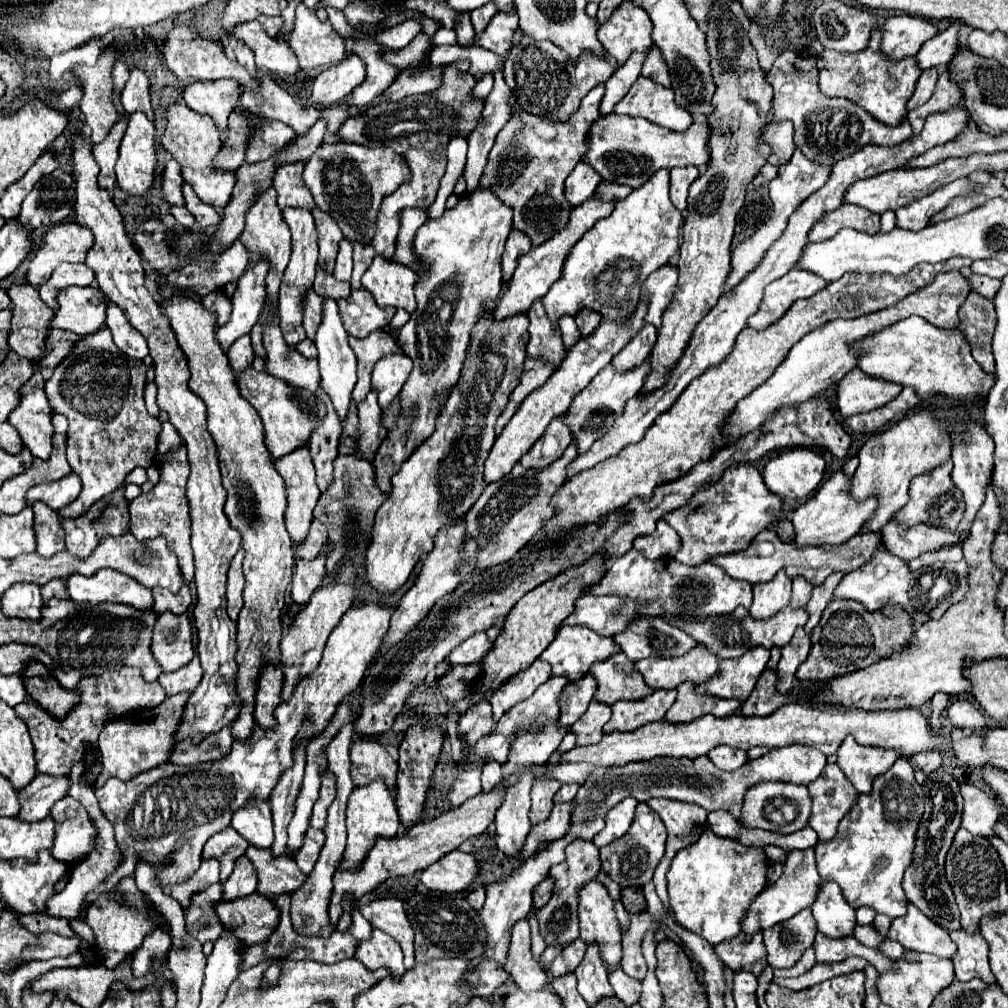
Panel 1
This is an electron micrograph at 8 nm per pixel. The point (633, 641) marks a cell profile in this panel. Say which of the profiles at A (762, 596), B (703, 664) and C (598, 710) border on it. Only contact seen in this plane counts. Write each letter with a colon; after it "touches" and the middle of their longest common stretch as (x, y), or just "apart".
A: apart
B: touches (667, 657)
C: apart

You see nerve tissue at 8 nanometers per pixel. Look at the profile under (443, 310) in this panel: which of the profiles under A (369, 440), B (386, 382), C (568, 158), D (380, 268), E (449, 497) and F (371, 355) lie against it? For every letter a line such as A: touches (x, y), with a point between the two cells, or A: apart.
A: touches (379, 446)
B: touches (409, 372)
C: touches (496, 194)
D: touches (415, 294)
E: touches (414, 449)
F: touches (399, 345)

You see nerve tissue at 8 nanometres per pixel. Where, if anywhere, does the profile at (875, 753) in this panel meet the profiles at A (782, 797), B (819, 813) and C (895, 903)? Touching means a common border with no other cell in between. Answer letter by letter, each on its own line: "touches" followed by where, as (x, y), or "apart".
A: apart
B: touches (847, 777)
C: touches (877, 776)

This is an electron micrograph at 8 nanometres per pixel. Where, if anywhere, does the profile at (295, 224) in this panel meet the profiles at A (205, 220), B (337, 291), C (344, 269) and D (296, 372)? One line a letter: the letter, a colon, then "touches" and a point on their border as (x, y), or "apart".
A: apart
B: touches (314, 276)
C: apart
D: touches (283, 336)

